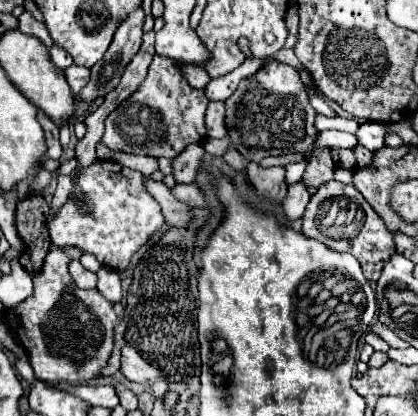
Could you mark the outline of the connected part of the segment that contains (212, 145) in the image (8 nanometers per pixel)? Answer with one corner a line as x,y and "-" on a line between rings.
228,136
222,138
222,140
212,140
212,138
208,138
208,140
204,142
204,150
210,152
210,154
214,154
214,156
220,156
220,154
224,154
224,150
228,148
228,144
230,144
230,138
228,138

